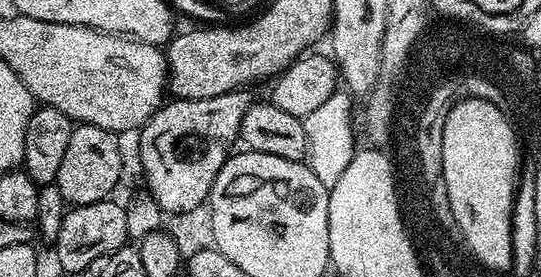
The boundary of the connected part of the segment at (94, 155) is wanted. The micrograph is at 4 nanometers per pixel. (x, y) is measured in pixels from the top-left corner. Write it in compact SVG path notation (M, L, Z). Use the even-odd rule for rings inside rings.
M81 123L73 126L54 184L62 193L65 204L81 207L91 203L103 203L111 196L108 194L119 185L120 170L124 167L120 139L117 132L98 129L98 125Z

